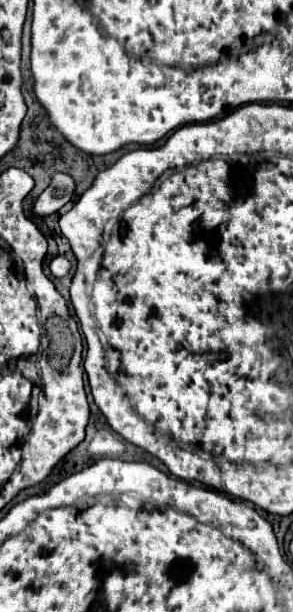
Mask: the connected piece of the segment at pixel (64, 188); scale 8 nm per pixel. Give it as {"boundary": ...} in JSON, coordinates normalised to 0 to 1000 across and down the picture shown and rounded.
{"boundary":[[[184,283],[177,299],[123,325],[116,348],[157,355],[157,351],[177,351],[177,348],[205,345],[246,325],[253,309],[259,309],[259,299],[253,299],[253,292],[239,286],[225,286],[225,283]]]}

